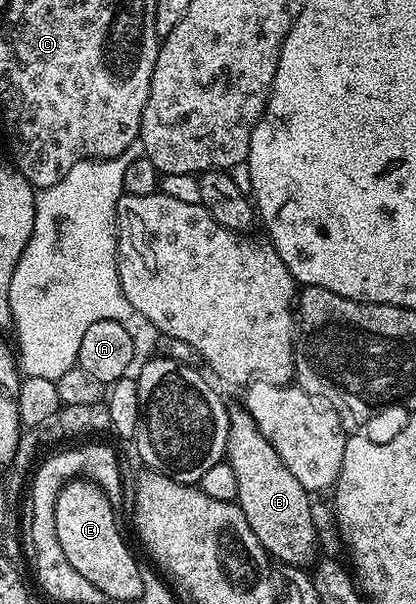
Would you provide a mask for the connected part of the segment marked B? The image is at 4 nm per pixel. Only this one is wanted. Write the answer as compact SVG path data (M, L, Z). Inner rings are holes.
M240 405L233 406L228 412L226 462L234 469L235 502L240 504L246 521L250 521L254 537L262 541L273 560L280 562L281 559L292 567L307 568L316 551L316 523L312 520L312 503L308 500L311 499L310 492L298 485L298 477L286 469L274 445L262 437L254 417Z

